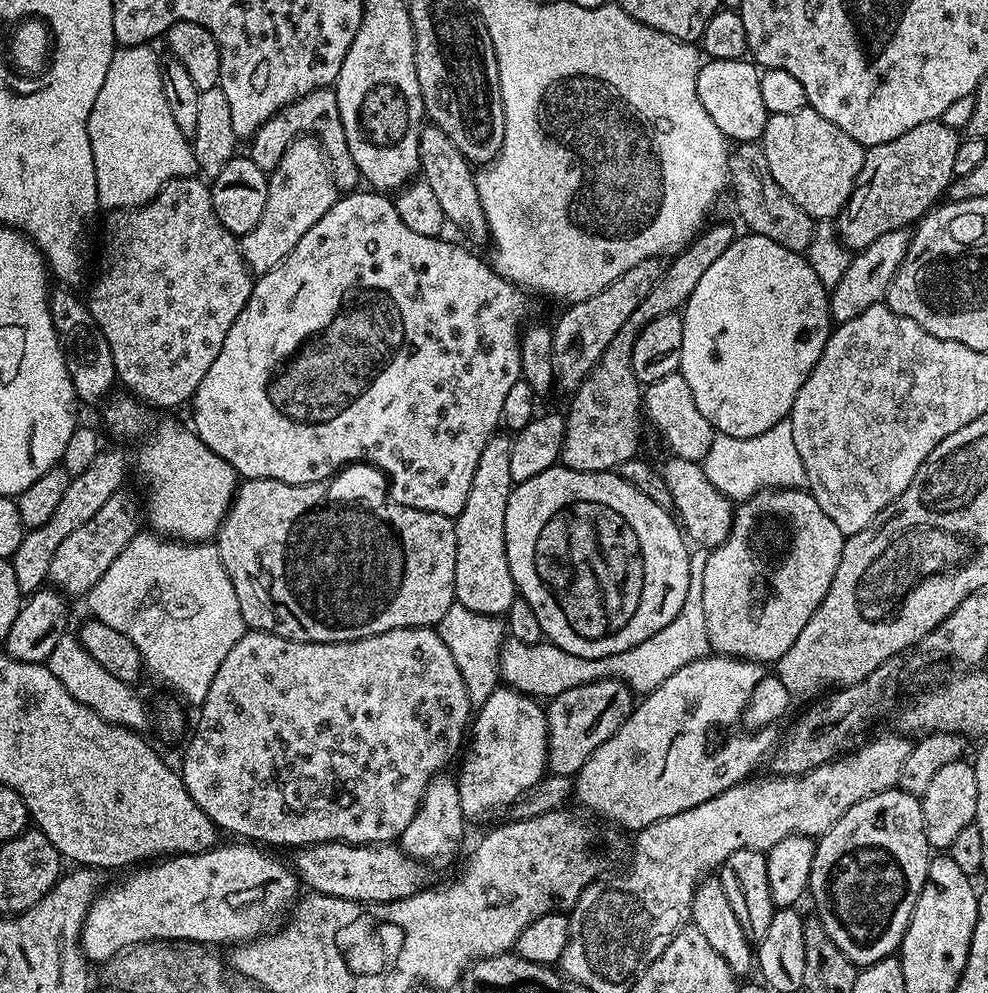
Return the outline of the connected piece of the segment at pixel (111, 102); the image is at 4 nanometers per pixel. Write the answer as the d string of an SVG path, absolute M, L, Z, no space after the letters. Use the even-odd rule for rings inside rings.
M130 44L117 47L112 55L110 70L106 70L106 82L94 98L94 110L90 110L88 133L94 154L94 178L98 186L99 207L104 210L136 208L139 204L150 202L162 190L164 184L183 176L196 176L198 169L192 153L189 137L178 130L174 114L166 102L162 91L161 57L156 56L148 44Z

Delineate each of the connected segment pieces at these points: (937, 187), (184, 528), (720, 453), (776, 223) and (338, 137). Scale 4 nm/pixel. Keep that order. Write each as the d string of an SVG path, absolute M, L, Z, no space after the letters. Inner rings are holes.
M939 119L919 123L914 126L914 130L906 130L906 134L867 149L864 153L864 165L856 179L852 197L848 200L848 207L840 211L835 221L836 231L839 232L840 241L844 243L845 248L859 250L870 246L874 238L890 234L890 230L915 225L920 217L947 193L948 185L954 179L954 154L958 154L960 142L961 137L957 129L946 126Z
M160 425L141 446L140 461L135 461L134 468L148 483L149 529L181 542L208 542L219 533L220 523L232 506L238 477L227 462L196 437L195 431L185 428Z
M791 419L770 426L770 430L762 434L754 434L754 438L730 438L717 434L704 456L702 467L706 478L710 478L720 493L733 502L749 500L763 488L804 488L808 483L806 466L802 466L798 446L794 446Z
M740 142L729 151L726 180L730 192L732 188L736 195L736 212L751 235L770 238L791 252L807 253L816 229L815 223L806 210L802 210L802 206L798 206L794 198L790 198L790 194L778 186L778 182L774 182L770 162L766 162L766 154L759 143Z
M335 87L316 88L310 94L290 102L282 110L275 112L258 131L250 138L250 155L254 166L263 172L272 173L278 162L287 154L292 141L301 134L314 134L332 172L332 181L340 190L352 190L361 183L362 177L354 158L350 154L350 146L346 146L346 130L342 130L342 114L338 112L338 98Z

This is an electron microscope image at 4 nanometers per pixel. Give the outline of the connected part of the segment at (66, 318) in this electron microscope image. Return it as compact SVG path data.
M64 286L53 287L48 294L48 309L54 322L54 330L58 334L58 342L62 346L66 370L70 374L70 382L77 397L83 403L85 400L88 404L96 404L113 391L112 383L115 385L118 380L116 367L112 361L110 346L102 330L98 330L98 322L94 322L87 303L81 297L79 300L72 292L75 291Z

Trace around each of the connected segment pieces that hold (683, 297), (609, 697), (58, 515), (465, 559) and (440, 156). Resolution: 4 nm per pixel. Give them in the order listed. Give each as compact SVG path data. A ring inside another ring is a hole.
M716 224L713 228L707 228L705 227L699 235L683 245L671 257L672 261L667 261L658 282L654 282L654 286L650 286L650 294L646 294L646 298L642 298L641 304L634 309L634 314L630 314L630 318L626 318L626 323L620 327L618 334L614 334L610 346L606 346L606 350L602 350L602 358L598 358L598 362L590 370L588 377L580 383L575 392L571 393L569 400L572 401L569 402L568 412L566 411L564 416L566 438L562 442L559 459L559 463L563 467L579 472L610 472L619 470L624 462L637 455L636 447L640 444L640 416L642 420L642 385L637 380L632 365L634 342L638 342L638 334L642 334L642 330L647 324L654 322L654 318L662 318L671 312L679 313L690 298L690 294L694 294L694 289L698 287L698 281L706 275L706 270L710 270L712 263L716 259L722 258L722 254L726 254L729 246L738 239L738 232L735 232L728 224Z
M595 680L574 690L551 697L546 704L548 718L548 763L547 771L554 776L575 777L580 767L588 761L622 726L634 707L634 693L621 680Z
M105 447L87 470L82 470L82 474L69 479L66 494L62 494L54 515L48 521L42 522L42 526L27 529L18 550L10 557L14 578L18 578L21 593L31 594L45 587L50 562L54 558L54 553L58 551L59 544L69 534L74 534L78 526L90 522L90 518L94 518L94 514L98 514L98 510L102 510L106 502L110 502L112 495L125 487L124 475L127 474L128 468L130 472L130 460L128 464L127 458L118 449Z
M497 434L486 442L482 458L478 458L478 470L474 470L474 482L470 482L470 494L466 494L466 506L462 514L454 517L456 522L456 557L454 558L455 603L474 610L474 614L503 617L518 598L516 583L510 574L510 562L506 558L506 502L510 502L513 490L510 478L510 446L512 436Z
M425 123L420 130L418 142L418 154L420 155L419 175L433 188L434 195L438 197L438 203L442 206L442 214L449 225L461 228L474 243L480 244L489 239L488 219L482 210L482 198L478 194L478 186L474 175L473 165L442 134L442 130L436 124Z

